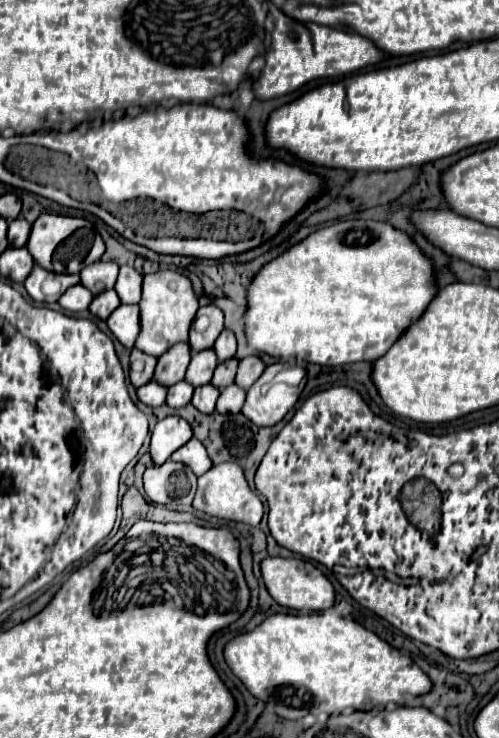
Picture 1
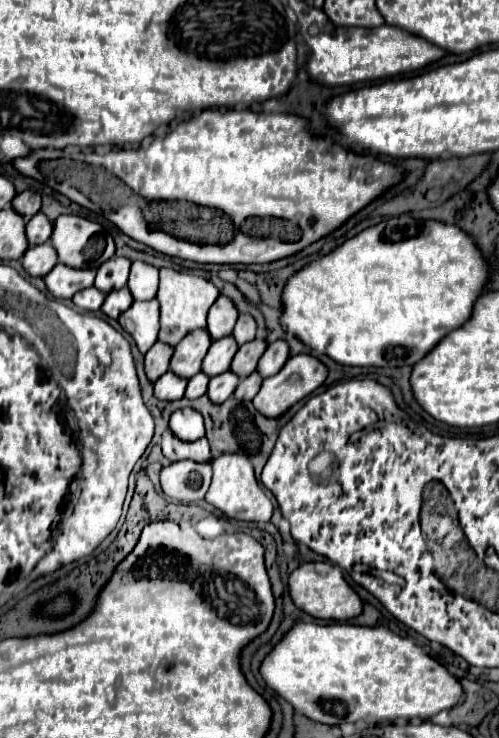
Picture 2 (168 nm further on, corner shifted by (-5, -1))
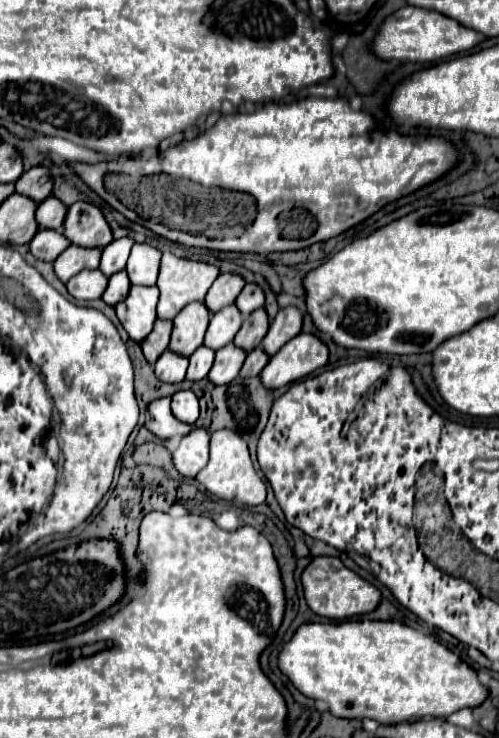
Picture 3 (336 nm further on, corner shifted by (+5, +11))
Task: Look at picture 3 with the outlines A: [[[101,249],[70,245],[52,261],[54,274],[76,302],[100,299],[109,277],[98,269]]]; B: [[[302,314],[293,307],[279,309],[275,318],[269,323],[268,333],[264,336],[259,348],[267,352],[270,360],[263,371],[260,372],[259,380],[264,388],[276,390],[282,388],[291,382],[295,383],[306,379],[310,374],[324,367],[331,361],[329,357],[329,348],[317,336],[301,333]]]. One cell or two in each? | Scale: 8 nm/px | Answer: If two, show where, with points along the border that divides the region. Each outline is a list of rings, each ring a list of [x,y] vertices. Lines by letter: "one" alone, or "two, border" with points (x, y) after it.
A: two, border (97, 269), (82, 269), (65, 285)
B: two, border (300, 333), (294, 335), (270, 357)

